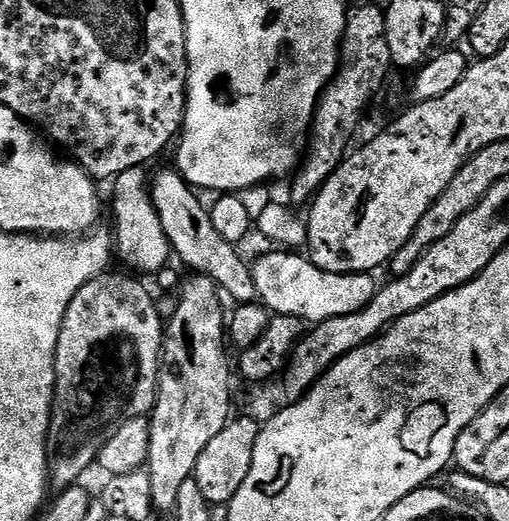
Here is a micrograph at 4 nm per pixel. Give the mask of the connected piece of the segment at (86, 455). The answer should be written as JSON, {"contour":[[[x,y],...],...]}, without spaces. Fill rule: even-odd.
{"contour":[[[109,271],[86,283],[86,287],[70,299],[70,307],[62,319],[56,348],[56,390],[48,428],[48,479],[56,491],[77,484],[80,476],[97,464],[106,439],[110,439],[122,423],[135,417],[148,417],[156,406],[160,348],[164,345],[166,325],[162,317],[160,321],[155,299],[140,282],[143,280],[124,273]]]}

